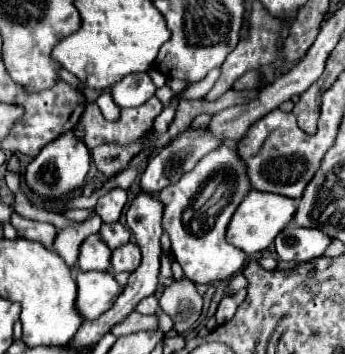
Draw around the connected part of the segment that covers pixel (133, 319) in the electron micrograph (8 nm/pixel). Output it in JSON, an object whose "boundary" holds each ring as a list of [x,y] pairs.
{"boundary":[[[131,312],[121,324],[117,324],[117,328],[113,328],[111,332],[115,336],[125,336],[137,330],[157,330],[157,318],[155,316],[143,316],[139,312]]]}

